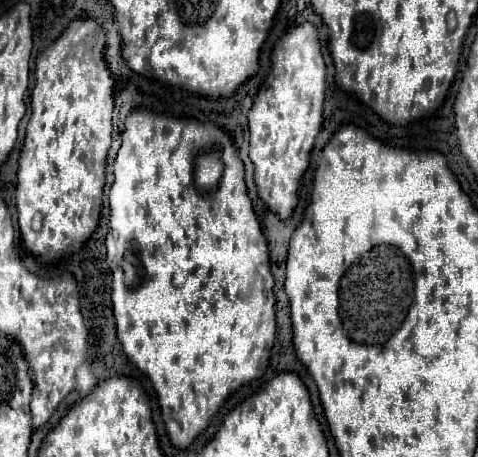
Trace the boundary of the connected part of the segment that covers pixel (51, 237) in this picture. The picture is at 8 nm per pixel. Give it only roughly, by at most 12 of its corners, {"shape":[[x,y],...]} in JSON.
{"shape":[[105,30],[35,60],[19,156],[23,244],[81,250],[114,134]]}

